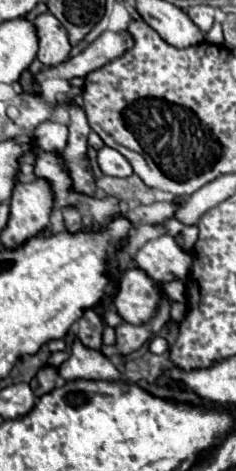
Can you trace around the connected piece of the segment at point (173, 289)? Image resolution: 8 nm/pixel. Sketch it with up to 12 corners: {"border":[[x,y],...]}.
{"border":[[185,282],[165,284],[171,302],[185,302]]}

